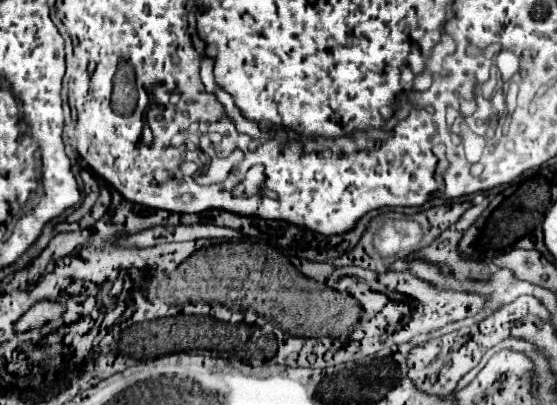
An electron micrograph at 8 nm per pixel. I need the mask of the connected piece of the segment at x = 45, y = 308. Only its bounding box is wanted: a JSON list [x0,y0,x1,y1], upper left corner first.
[16,300,62,332]

